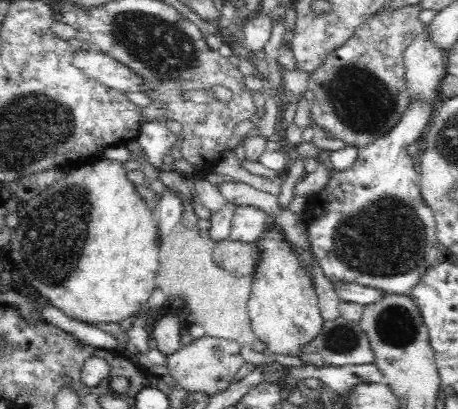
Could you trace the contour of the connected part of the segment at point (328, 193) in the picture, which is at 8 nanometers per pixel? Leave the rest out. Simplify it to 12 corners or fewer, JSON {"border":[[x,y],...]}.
{"border":[[433,98],[311,195],[327,281],[407,295],[442,261],[408,148]]}

